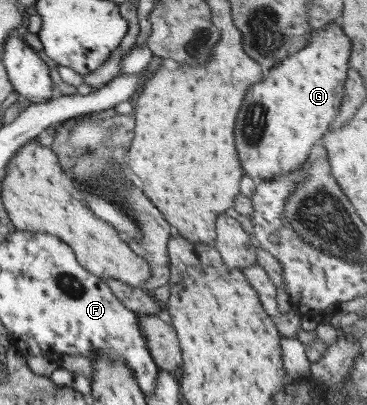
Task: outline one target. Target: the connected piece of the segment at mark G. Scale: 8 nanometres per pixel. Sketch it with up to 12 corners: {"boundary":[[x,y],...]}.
{"boundary":[[335,20],[246,89],[242,174],[306,164],[342,103]]}

